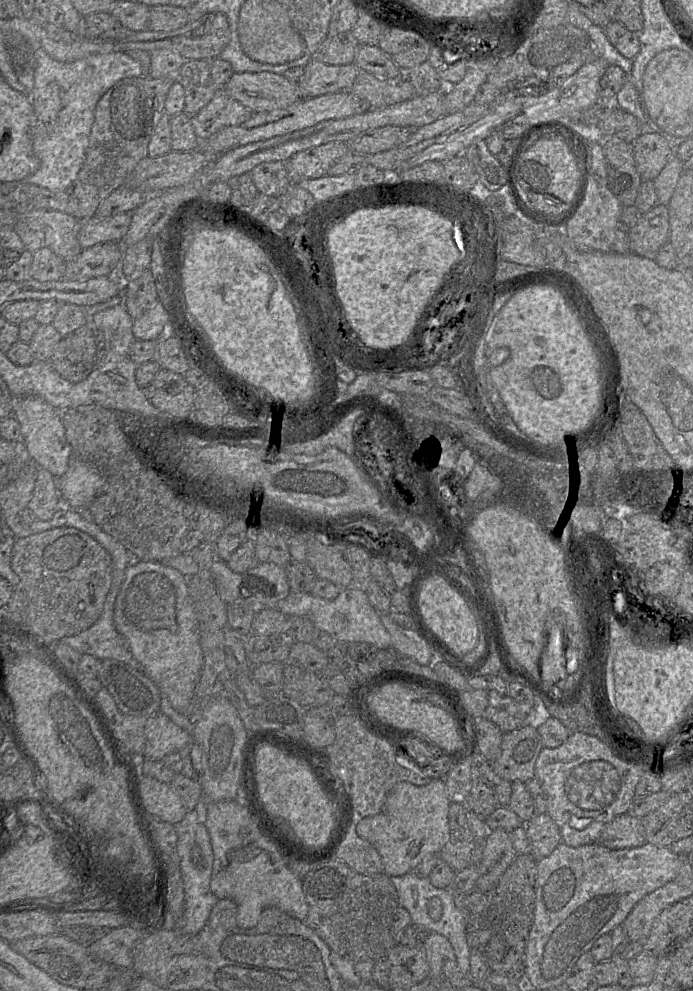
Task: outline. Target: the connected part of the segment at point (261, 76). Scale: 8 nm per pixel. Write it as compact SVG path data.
M234 72L223 88L252 113L285 109L302 99L297 83L272 72Z

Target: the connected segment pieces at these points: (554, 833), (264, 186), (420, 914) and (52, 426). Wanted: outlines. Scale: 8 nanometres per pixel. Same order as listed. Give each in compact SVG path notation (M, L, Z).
M548 813L536 814L526 825L531 854L536 859L549 856L562 842L559 827Z
M266 162L250 171L252 181L260 194L280 197L291 185L285 162Z
M412 872L401 876L392 876L390 880L396 889L398 904L408 911L412 923L423 926L429 932L444 936L453 947L457 970L462 973L468 973L471 949L466 940L463 915L455 906L452 893L448 889L434 887L428 877L419 878Z
M26 396L15 399L13 416L20 424L22 441L30 454L32 463L48 470L56 478L61 477L68 469L72 456L72 448L66 439L61 411L38 396Z

